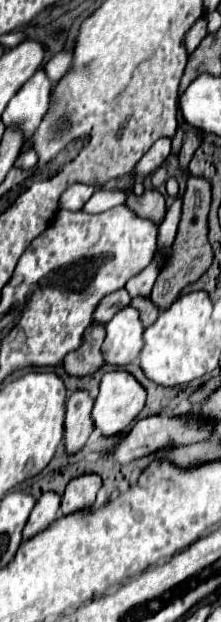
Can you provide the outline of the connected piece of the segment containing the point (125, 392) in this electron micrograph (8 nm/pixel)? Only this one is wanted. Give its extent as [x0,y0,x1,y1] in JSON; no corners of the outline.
[92,372,146,436]

